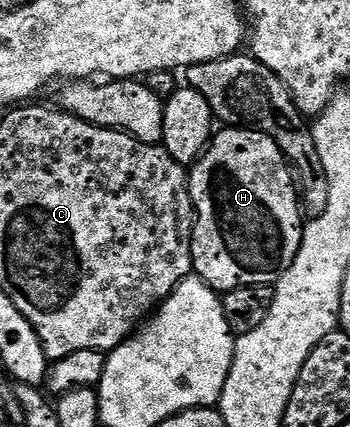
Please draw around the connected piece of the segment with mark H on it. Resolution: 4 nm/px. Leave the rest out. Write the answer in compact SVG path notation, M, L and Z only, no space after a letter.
M222 127L192 165L189 193L195 213L193 272L214 292L224 294L252 284L272 285L284 274L287 266L291 266L301 245L303 205L289 161L267 134L254 132L252 128Z

